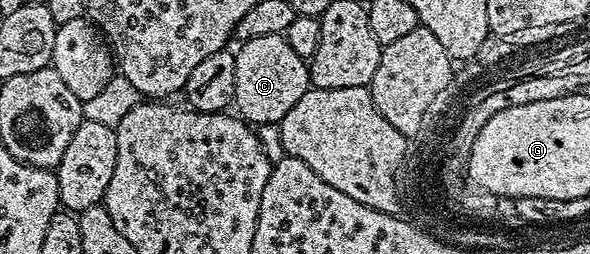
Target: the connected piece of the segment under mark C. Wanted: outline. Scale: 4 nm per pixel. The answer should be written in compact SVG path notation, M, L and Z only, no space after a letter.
M261 35L261 39L249 39L238 46L237 87L234 108L238 116L252 126L278 125L289 115L293 103L312 88L311 70L308 62L287 42L283 35Z

